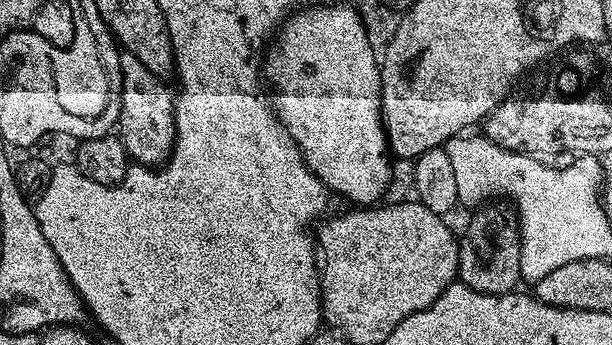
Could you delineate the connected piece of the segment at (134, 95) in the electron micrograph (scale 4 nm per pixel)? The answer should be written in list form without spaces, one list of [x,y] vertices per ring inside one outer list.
[[[124,52],[120,56],[120,71],[122,72],[122,88],[118,91],[118,97],[120,99],[120,121],[118,123],[118,137],[120,143],[124,145],[124,151],[128,153],[129,159],[133,163],[141,166],[147,166],[149,168],[163,167],[164,163],[168,161],[172,156],[173,150],[176,149],[176,107],[174,105],[174,94],[170,89],[168,91],[169,83],[163,78],[154,76],[154,72],[150,72],[150,68],[146,68],[146,64],[142,64],[142,60],[138,60],[138,56]]]

